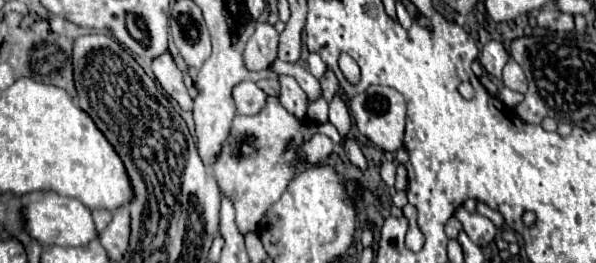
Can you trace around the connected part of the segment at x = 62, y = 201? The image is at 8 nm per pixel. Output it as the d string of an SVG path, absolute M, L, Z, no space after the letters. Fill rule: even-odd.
M45 193L41 201L29 201L23 207L23 213L27 217L27 231L33 239L37 239L41 245L87 245L89 241L97 239L99 233L95 229L91 211L75 197L63 197L59 193Z

